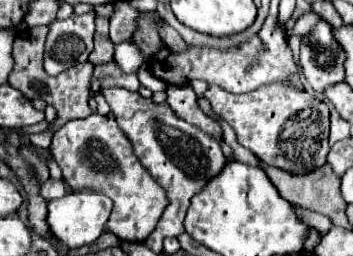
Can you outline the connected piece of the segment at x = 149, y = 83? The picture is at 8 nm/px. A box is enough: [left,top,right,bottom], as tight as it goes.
[137,63,167,92]

